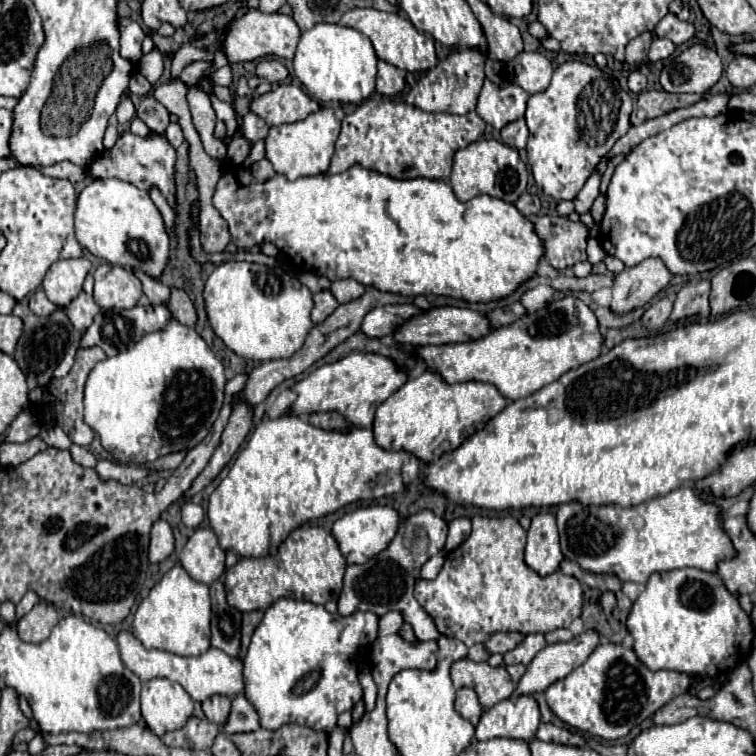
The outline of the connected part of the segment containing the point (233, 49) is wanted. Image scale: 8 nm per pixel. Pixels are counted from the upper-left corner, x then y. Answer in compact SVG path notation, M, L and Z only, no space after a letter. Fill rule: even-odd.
M250 9L244 17L240 17L228 27L224 49L230 63L244 63L258 57L266 57L266 55L292 59L296 53L298 41L300 41L300 27L290 15L280 15L280 13L266 15L258 9Z

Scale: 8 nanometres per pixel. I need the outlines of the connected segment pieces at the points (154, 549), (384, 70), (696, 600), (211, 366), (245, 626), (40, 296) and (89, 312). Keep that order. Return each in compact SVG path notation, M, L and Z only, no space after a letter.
M158 519L154 523L154 527L152 527L152 533L150 533L148 559L152 563L160 563L160 561L168 559L172 551L174 551L174 533L172 533L172 527L164 519Z
M378 61L378 77L376 77L376 91L380 95L394 97L406 87L406 73L386 61Z
M672 569L664 573L654 573L646 589L632 605L632 613L626 623L628 631L634 637L634 651L638 659L650 667L652 671L670 669L670 671L684 671L692 675L720 675L732 671L740 657L744 655L744 637L750 635L750 647L746 647L746 655L752 649L754 629L750 623L748 613L740 607L738 599L726 589L722 579L716 573L706 573L700 569Z
M172 319L166 329L148 333L114 357L100 361L86 379L84 421L98 433L100 443L118 463L144 465L162 455L194 449L214 425L224 399L224 367L206 341L190 327Z
M264 611L244 613L244 617L242 617L242 649L240 649L240 657L246 653L248 643L250 643L250 637L254 633L254 629L258 627L258 623L262 621L262 615L264 615Z
M36 289L34 295L30 297L30 311L32 311L34 315L38 315L38 317L46 317L46 315L50 315L50 313L56 311L56 309L58 309L58 307L46 299L46 295L44 295L42 289Z
M82 291L64 311L66 311L68 319L72 321L72 325L74 325L78 331L84 333L84 331L92 325L92 319L94 319L94 315L100 311L100 307L94 303L92 295L88 295L88 293Z

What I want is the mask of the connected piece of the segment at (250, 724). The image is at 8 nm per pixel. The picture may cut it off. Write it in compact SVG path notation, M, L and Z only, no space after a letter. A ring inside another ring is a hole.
M244 695L234 697L232 699L232 713L224 725L224 731L232 735L232 733L258 731L258 729L260 729L260 721L258 721L258 713L256 713L254 705Z

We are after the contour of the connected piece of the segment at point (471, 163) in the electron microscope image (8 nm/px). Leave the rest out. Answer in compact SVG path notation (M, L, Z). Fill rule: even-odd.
M480 139L456 153L452 175L450 175L450 185L454 189L454 195L460 201L470 201L476 195L488 193L502 201L514 203L526 191L526 179L528 179L526 165L522 163L514 147L508 147L496 139Z

